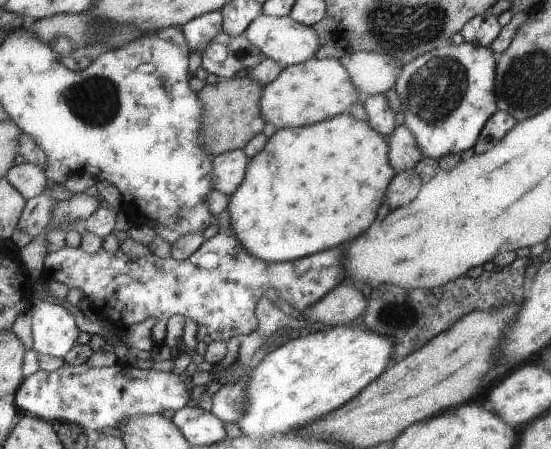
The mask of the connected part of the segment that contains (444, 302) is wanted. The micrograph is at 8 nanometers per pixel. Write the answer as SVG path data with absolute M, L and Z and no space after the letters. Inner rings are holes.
M515 258L512 263L500 269L484 271L476 279L469 279L461 276L457 279L446 281L438 288L423 289L411 288L401 289L391 284L381 284L372 289L368 305L365 307L362 326L370 332L382 336L394 337L394 347L391 359L404 357L412 353L414 349L422 347L426 341L430 341L438 333L450 328L455 324L456 319L462 315L467 316L470 312L478 310L494 310L505 307L509 304L518 304L522 298L522 279L524 269L530 263L530 258ZM422 301L422 303L420 303ZM392 327L392 329L390 329ZM392 331L392 335L390 335Z

